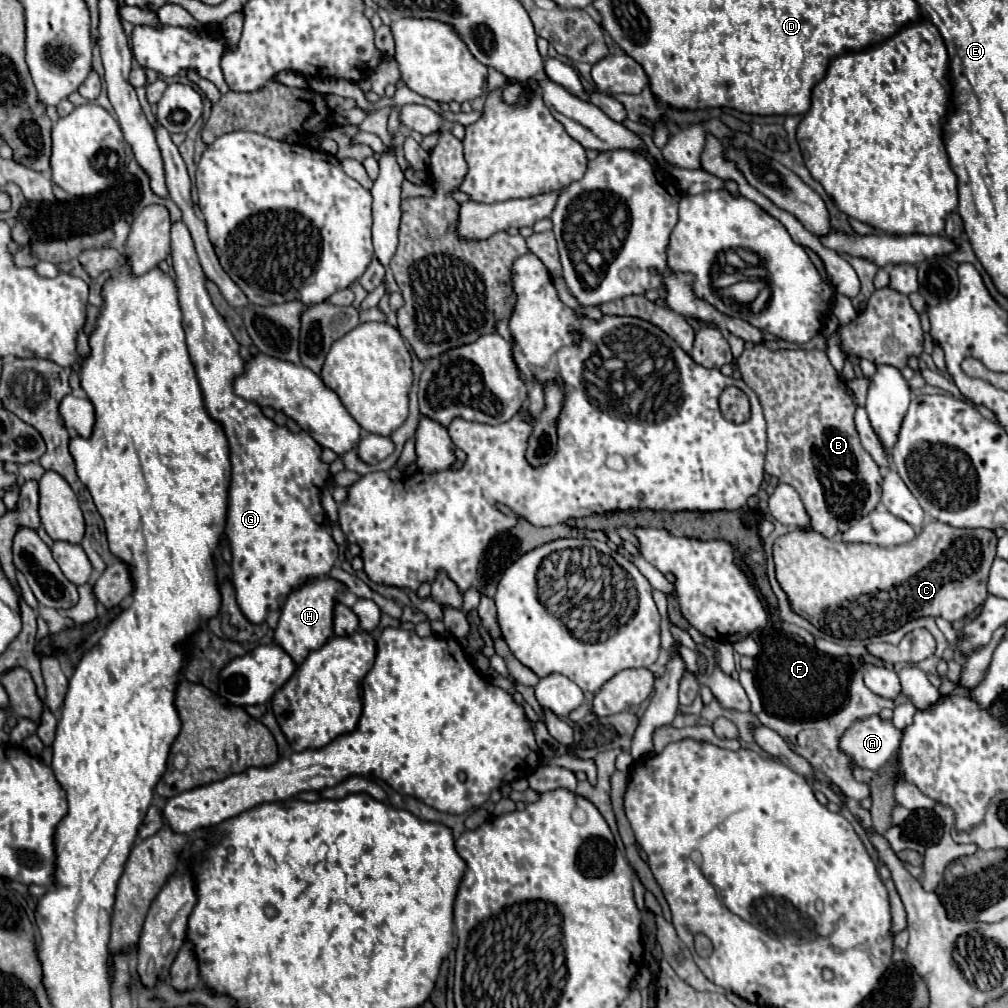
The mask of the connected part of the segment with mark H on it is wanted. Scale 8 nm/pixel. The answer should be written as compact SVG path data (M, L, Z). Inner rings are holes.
M323 576L303 582L287 596L285 606L281 608L279 624L275 628L275 642L285 648L285 652L295 660L295 664L301 664L309 652L321 648L333 636L333 608L341 592L345 592L343 582L331 576Z

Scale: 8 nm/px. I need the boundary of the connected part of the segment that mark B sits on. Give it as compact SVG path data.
M755 344L735 360L739 372L761 400L767 420L769 450L765 472L797 490L811 520L811 528L835 538L849 524L877 508L881 472L861 446L853 424L855 402L839 382L823 350L769 350Z

